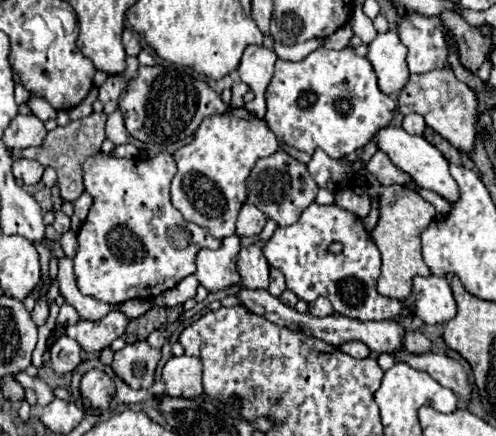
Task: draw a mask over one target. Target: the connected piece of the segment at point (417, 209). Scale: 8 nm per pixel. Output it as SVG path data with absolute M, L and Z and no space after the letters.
M360 171L360 175L366 177L366 183L364 183L366 193L370 197L380 195L380 221L372 231L372 239L382 257L382 275L378 277L378 293L384 297L404 301L412 291L412 279L416 275L422 275L422 277L430 275L430 269L422 259L420 235L424 227L428 227L428 223L436 219L436 209L420 195L416 195L412 187L396 187L396 185L382 187L370 173Z

